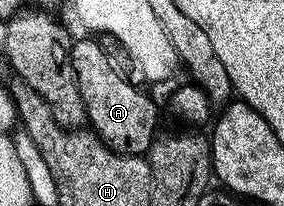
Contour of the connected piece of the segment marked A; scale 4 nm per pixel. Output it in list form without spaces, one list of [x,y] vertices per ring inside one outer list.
[[[86,35],[83,41],[75,40],[70,46],[70,62],[84,99],[89,128],[113,153],[140,157],[150,152],[158,129],[158,105],[146,93],[141,93],[126,77],[114,70],[108,54],[102,50],[101,40]]]

